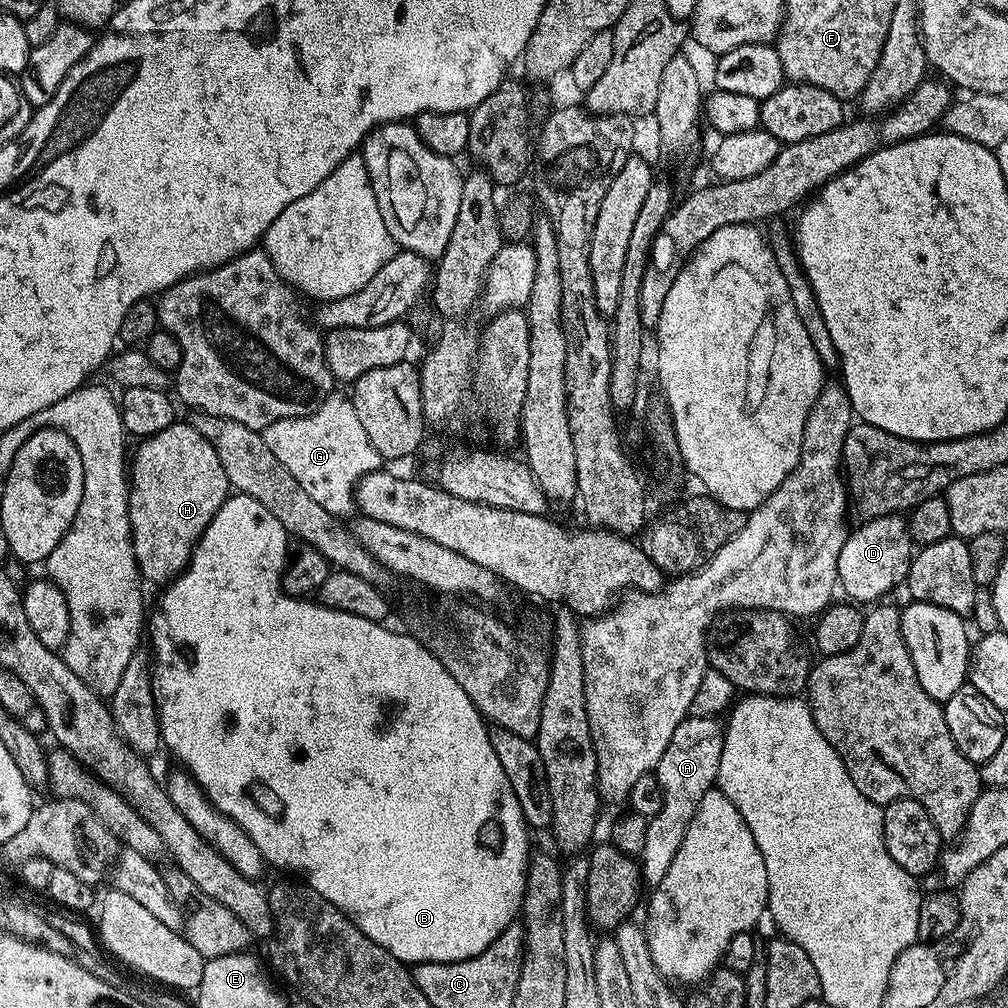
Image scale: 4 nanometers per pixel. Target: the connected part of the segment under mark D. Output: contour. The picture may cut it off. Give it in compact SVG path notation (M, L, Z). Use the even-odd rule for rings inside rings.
M895 512L890 515L869 517L863 521L857 529L849 531L846 542L842 546L842 554L838 554L838 584L839 587L850 595L853 601L860 600L877 601L884 592L894 587L895 584L903 585L908 579L908 568L912 564L914 555L914 541L908 527L908 519L905 515Z

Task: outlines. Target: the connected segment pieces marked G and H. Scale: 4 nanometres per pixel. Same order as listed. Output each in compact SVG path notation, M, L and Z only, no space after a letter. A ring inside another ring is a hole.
M325 395L315 407L305 412L303 416L282 418L278 422L266 426L262 435L270 454L274 454L274 458L278 458L281 466L290 470L290 474L294 474L294 482L298 482L298 486L302 490L306 490L306 494L310 494L310 498L314 498L314 502L318 502L318 506L322 506L332 516L344 518L354 508L352 489L354 481L365 472L377 471L381 467L382 457L378 454L378 450L374 450L370 438L366 438L366 429L362 426L362 422L358 418L358 410L354 410L351 399L347 395L327 396Z
M191 422L171 424L153 436L143 437L139 441L136 453L130 456L130 483L128 485L128 518L132 532L132 550L140 575L145 581L153 580L156 584L167 585L176 579L187 568L196 545L200 543L206 526L218 514L225 500L230 495L230 485L226 478L226 470L222 470L222 462L218 454L214 454L214 446L198 434Z

